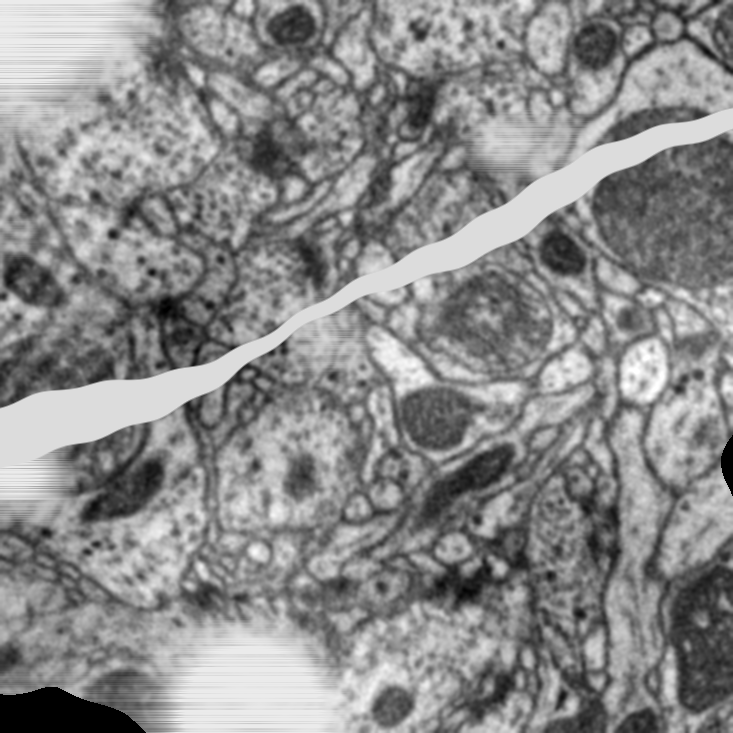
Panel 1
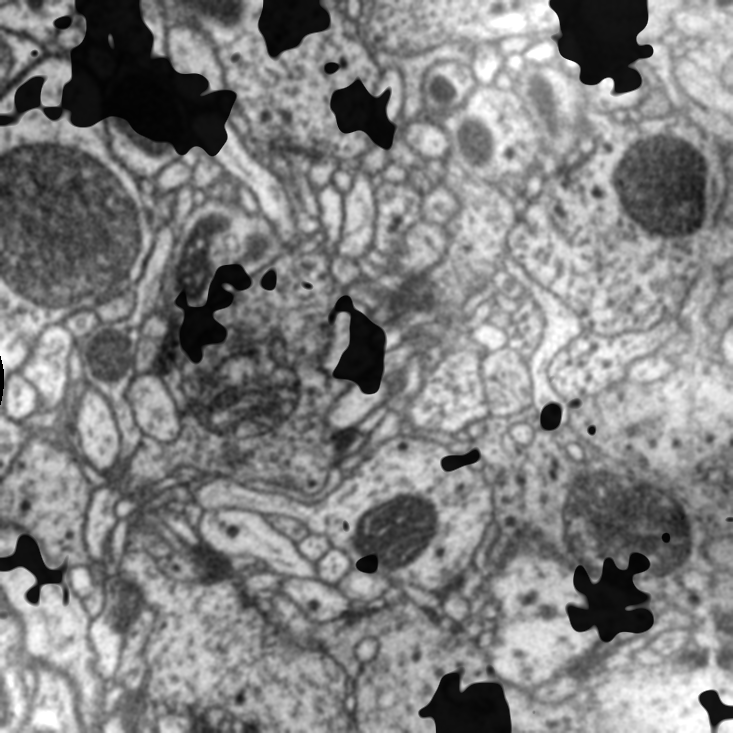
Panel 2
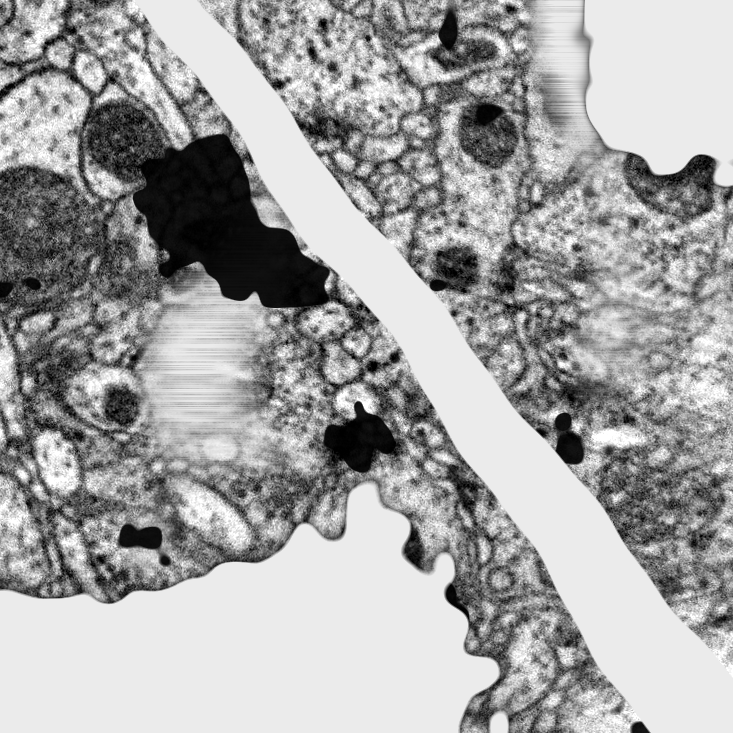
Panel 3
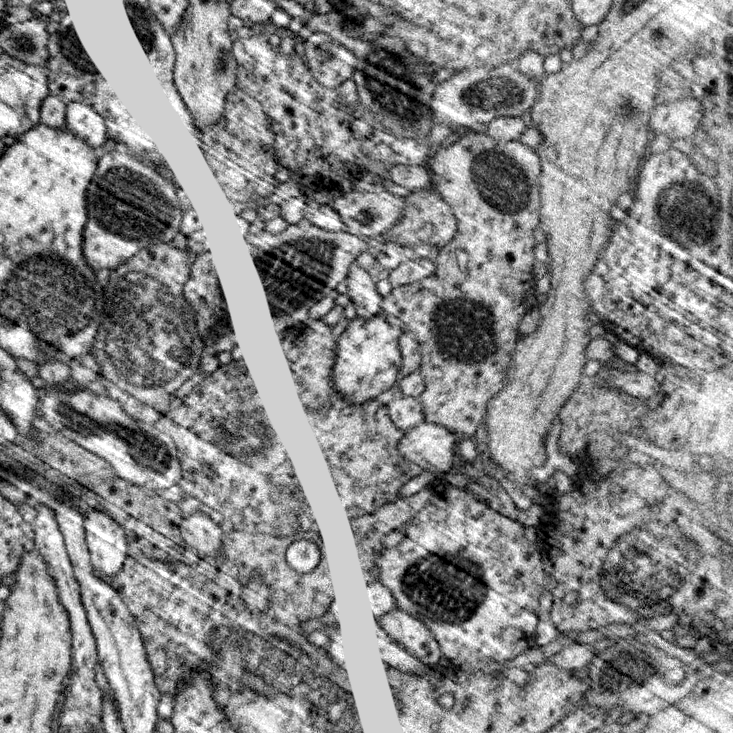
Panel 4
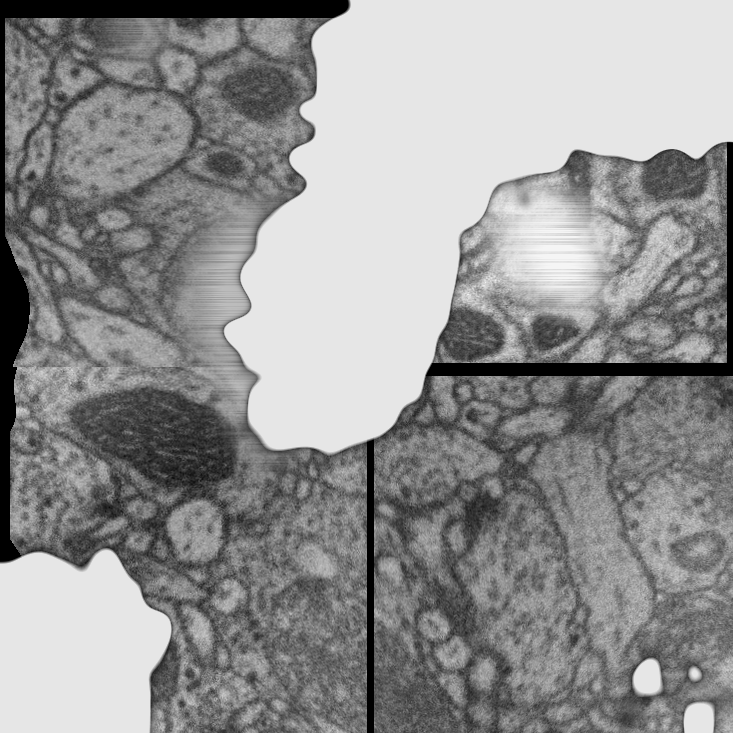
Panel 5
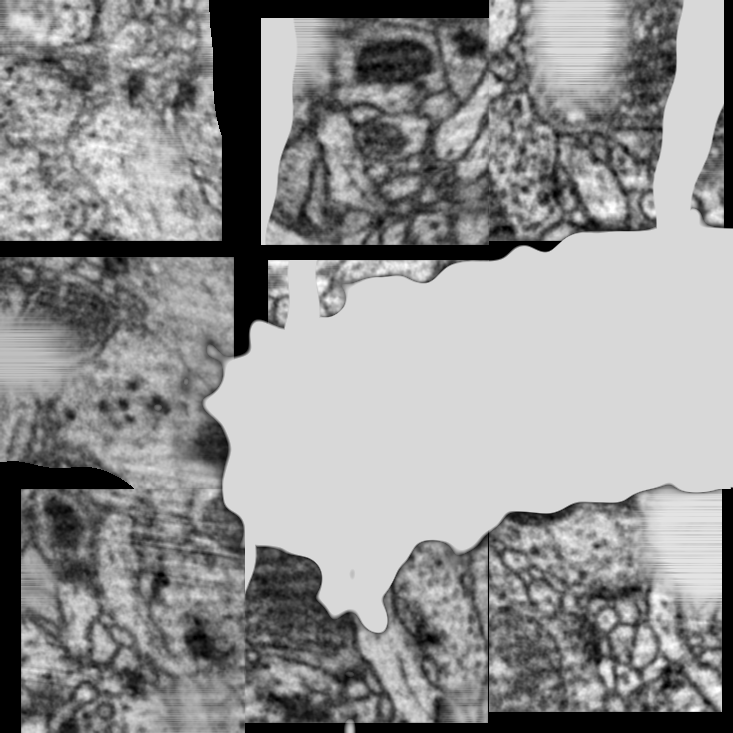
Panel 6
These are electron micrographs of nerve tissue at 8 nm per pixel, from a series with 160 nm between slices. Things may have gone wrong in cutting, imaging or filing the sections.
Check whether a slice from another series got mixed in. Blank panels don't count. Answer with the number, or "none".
none

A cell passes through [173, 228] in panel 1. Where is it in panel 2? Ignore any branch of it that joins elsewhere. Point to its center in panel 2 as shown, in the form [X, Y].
[560, 324]

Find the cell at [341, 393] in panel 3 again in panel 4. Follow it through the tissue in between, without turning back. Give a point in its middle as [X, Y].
[431, 449]

